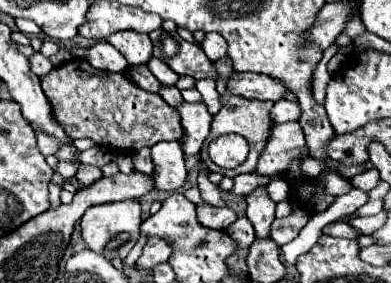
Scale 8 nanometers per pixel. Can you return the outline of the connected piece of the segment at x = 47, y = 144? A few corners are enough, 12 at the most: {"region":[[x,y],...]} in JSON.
{"region":[[37,133],[39,151],[45,157],[57,151],[53,137]]}

